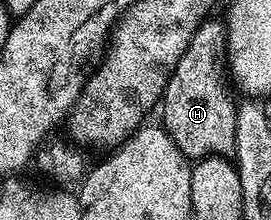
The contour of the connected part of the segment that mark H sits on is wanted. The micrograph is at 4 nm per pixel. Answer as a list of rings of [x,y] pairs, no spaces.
[[[202,20],[195,35],[191,35],[191,43],[187,43],[187,51],[183,51],[179,63],[175,63],[175,71],[170,75],[159,102],[160,124],[175,147],[179,147],[182,155],[190,159],[232,158],[237,151],[235,127],[238,102],[229,98],[229,89],[225,86],[226,74],[223,72],[227,25],[224,20],[213,20]]]

